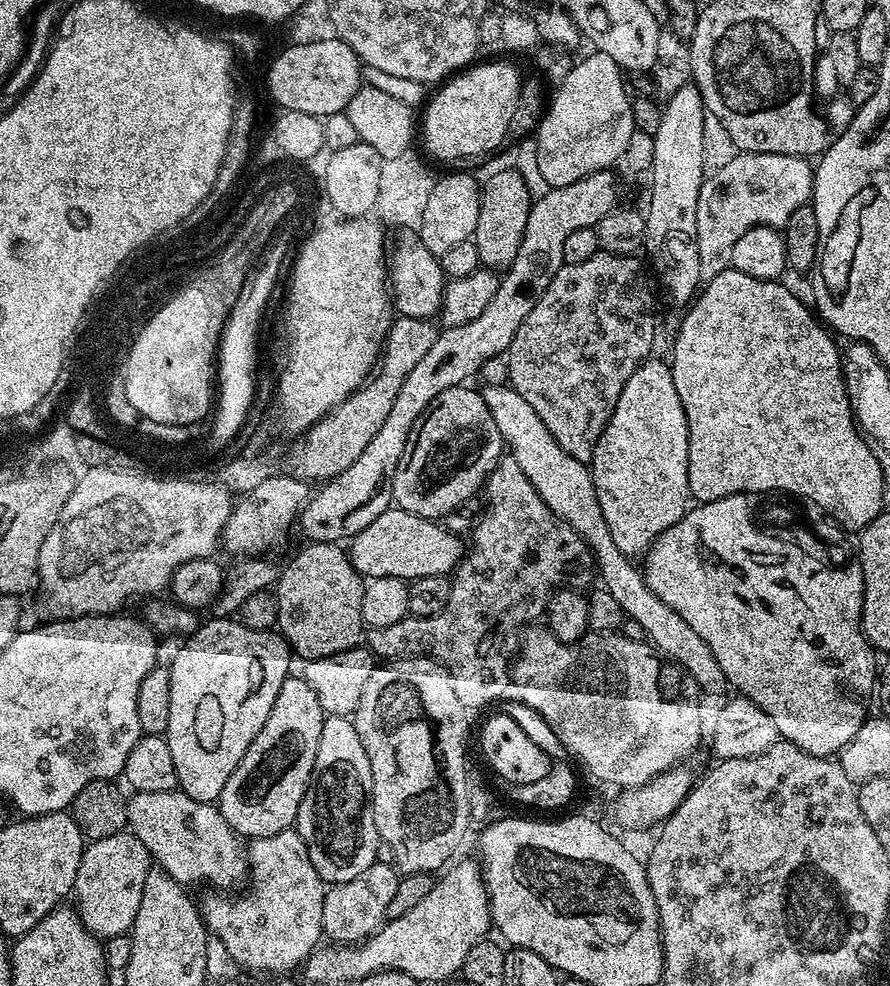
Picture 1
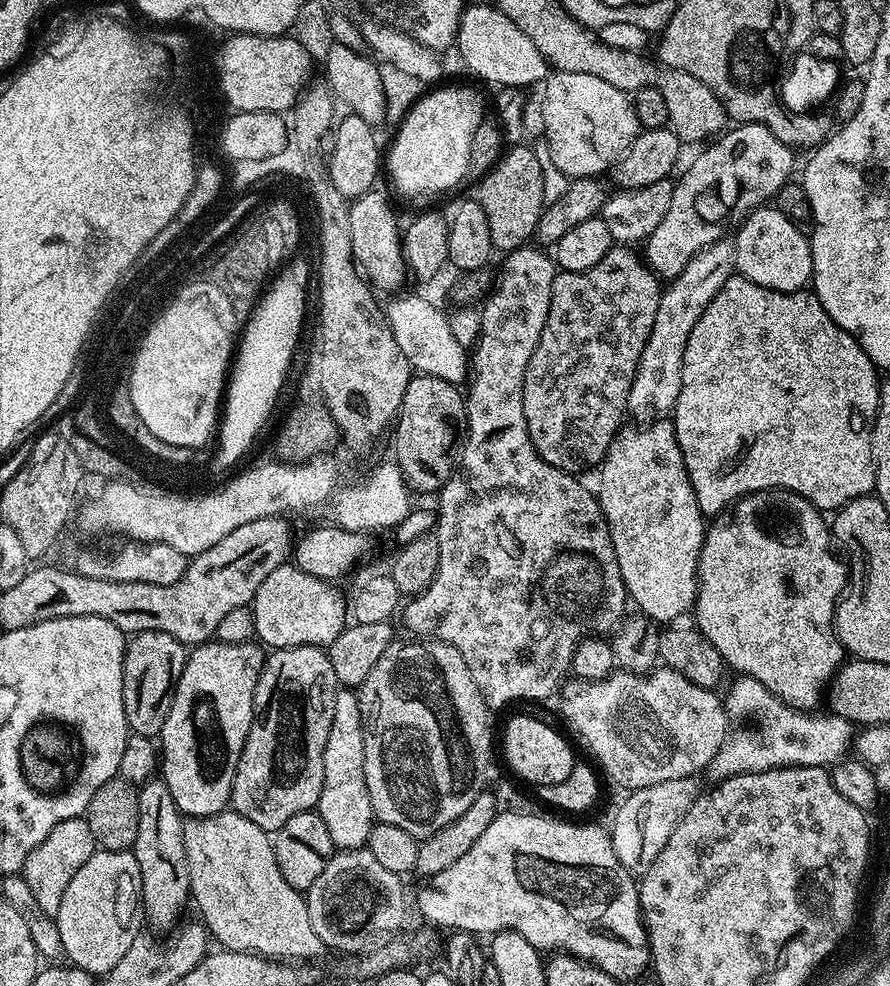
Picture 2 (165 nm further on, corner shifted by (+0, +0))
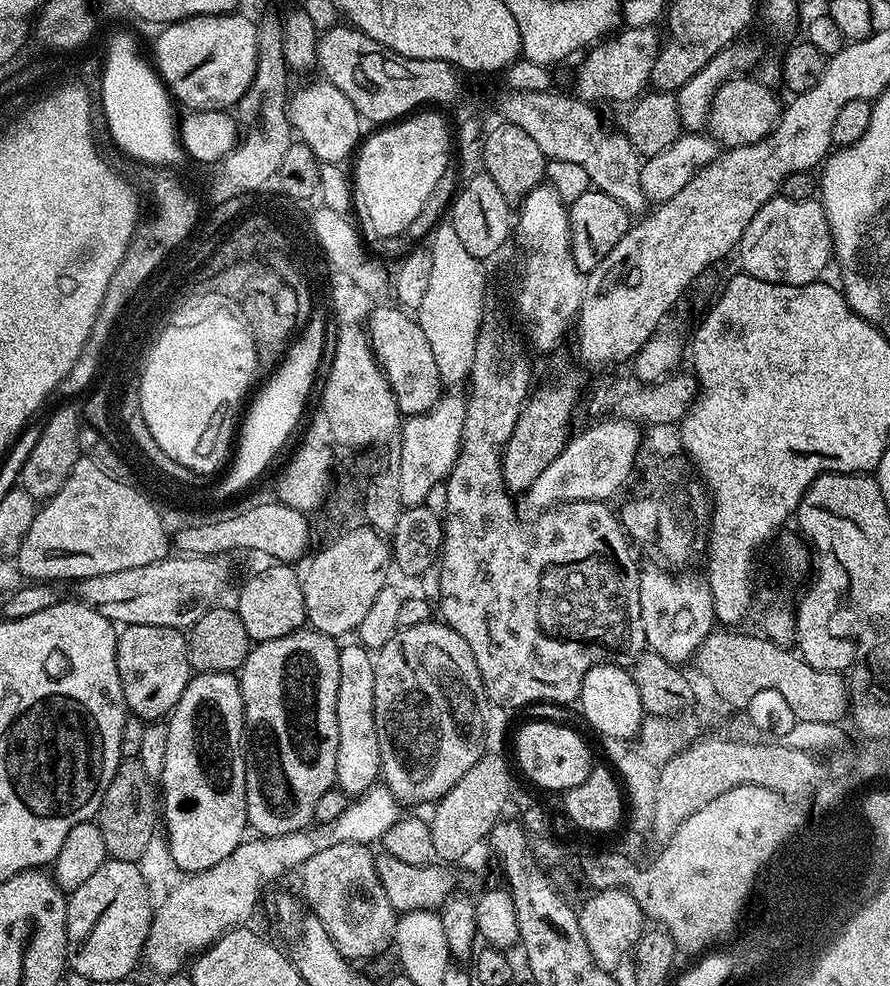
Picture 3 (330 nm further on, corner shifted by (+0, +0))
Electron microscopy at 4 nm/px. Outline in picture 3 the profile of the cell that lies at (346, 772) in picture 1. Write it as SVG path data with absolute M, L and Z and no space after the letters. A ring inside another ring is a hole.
M359 642L343 645L338 658L338 762L336 784L349 798L361 796L381 779L378 726L374 726L374 660Z

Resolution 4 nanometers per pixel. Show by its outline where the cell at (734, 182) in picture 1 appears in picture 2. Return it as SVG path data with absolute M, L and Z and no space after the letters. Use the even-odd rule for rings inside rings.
M725 238L706 246L690 262L682 274L671 277L672 284L663 289L658 302L658 314L654 317L654 330L642 350L634 382L630 386L628 412L636 422L651 422L671 413L678 402L678 390L682 390L682 354L686 354L686 342L694 322L702 318L706 306L714 302L714 294L726 286L726 282L736 272L736 241Z

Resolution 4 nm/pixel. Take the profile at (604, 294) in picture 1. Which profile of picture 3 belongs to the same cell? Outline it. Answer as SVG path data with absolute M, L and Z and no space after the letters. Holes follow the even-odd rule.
M560 376L539 388L540 385L529 395L510 438L502 446L502 478L513 494L527 492L534 478L538 478L538 474L558 458L570 439L568 423L576 412L576 399L582 396L582 388L580 392L580 384L572 376Z

